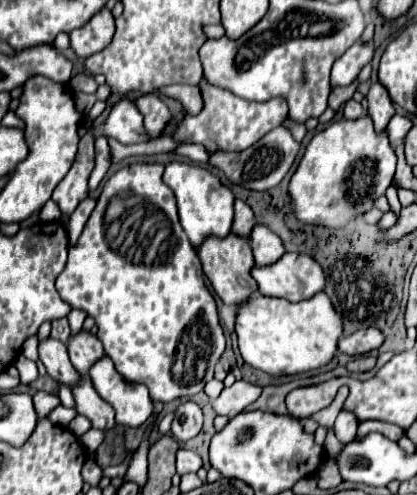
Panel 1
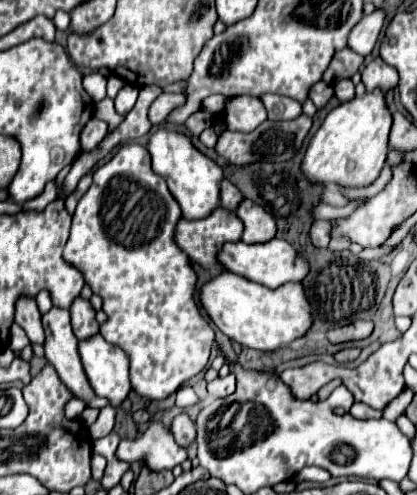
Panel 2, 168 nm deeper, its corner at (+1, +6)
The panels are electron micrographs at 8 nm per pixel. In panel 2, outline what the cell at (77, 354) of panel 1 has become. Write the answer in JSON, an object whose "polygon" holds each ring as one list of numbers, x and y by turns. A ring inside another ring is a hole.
{"polygon":[[78,296,76,300,72,300,72,306,70,306,70,314,72,314,72,328,74,328,74,334,76,338,90,338,98,332,98,322,94,318,94,308,90,304,90,300]]}

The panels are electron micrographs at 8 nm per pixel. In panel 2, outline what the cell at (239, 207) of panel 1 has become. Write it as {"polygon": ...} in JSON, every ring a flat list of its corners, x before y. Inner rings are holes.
{"polygon":[[222,178,222,182,220,182,220,206,226,210,236,210,240,200,242,200,240,190,230,180]]}

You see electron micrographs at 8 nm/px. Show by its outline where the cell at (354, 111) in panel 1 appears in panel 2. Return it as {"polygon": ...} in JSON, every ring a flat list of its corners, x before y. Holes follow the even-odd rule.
{"polygon":[[344,78,344,80,338,80,334,82,334,94,340,102,348,102,352,96,354,96,354,84,350,78]]}

